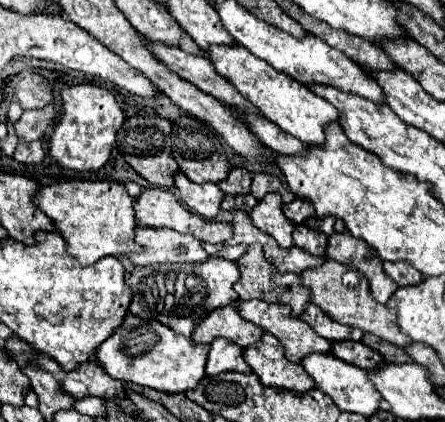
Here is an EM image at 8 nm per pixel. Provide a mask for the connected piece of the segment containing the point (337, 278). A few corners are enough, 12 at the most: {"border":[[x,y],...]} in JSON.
{"border":[[325,260],[301,274],[313,304],[333,320],[401,348],[411,340],[397,312],[377,304],[365,276]]}

